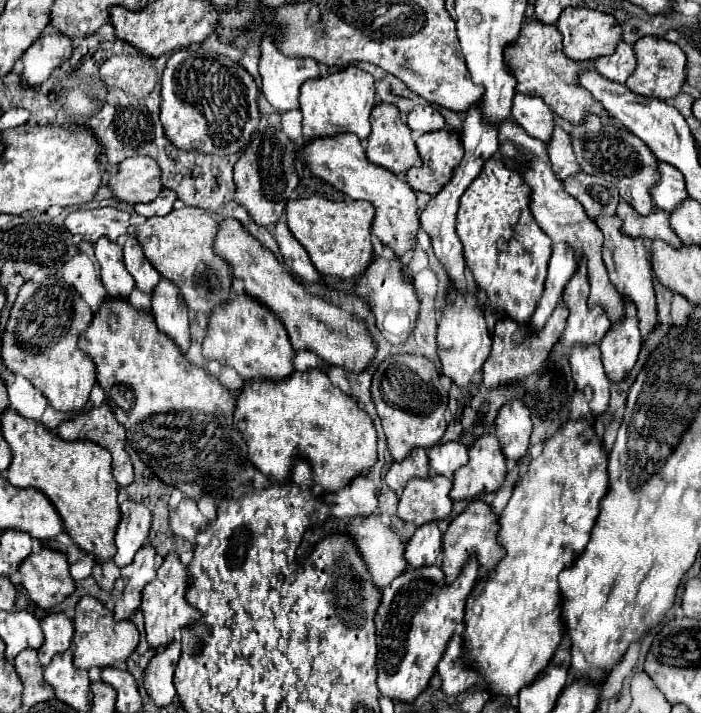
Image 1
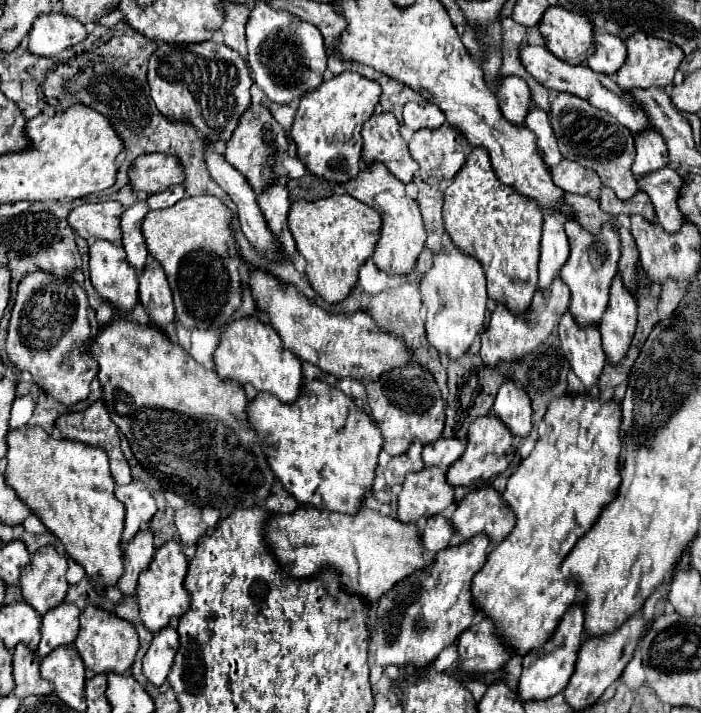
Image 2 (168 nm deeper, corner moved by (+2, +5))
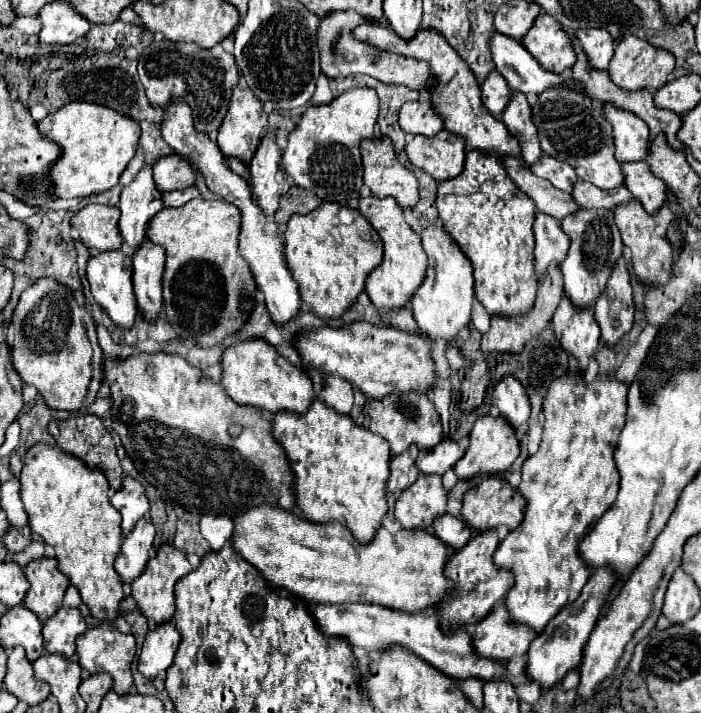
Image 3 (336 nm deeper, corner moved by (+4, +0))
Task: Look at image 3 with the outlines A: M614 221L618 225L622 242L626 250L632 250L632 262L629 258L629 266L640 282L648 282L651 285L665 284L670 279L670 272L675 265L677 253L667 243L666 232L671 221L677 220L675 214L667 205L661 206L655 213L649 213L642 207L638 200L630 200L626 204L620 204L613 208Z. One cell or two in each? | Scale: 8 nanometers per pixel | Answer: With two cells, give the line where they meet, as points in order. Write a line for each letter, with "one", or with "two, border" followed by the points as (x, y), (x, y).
A: one

